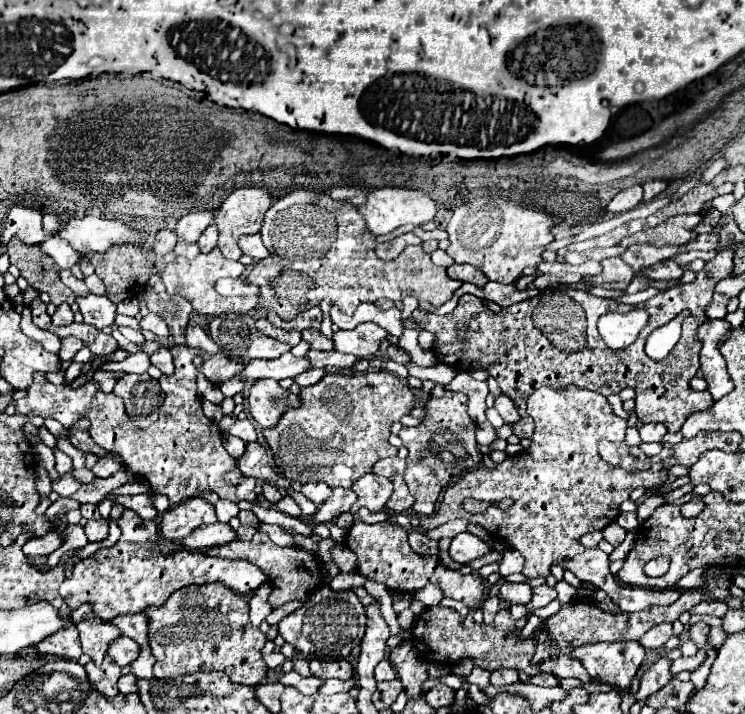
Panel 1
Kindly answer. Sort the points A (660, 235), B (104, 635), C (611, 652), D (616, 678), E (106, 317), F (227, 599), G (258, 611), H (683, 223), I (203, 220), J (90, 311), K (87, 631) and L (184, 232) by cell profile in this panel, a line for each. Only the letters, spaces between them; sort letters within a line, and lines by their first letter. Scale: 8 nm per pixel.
A H
B K
C D
E J
F
G
I L

